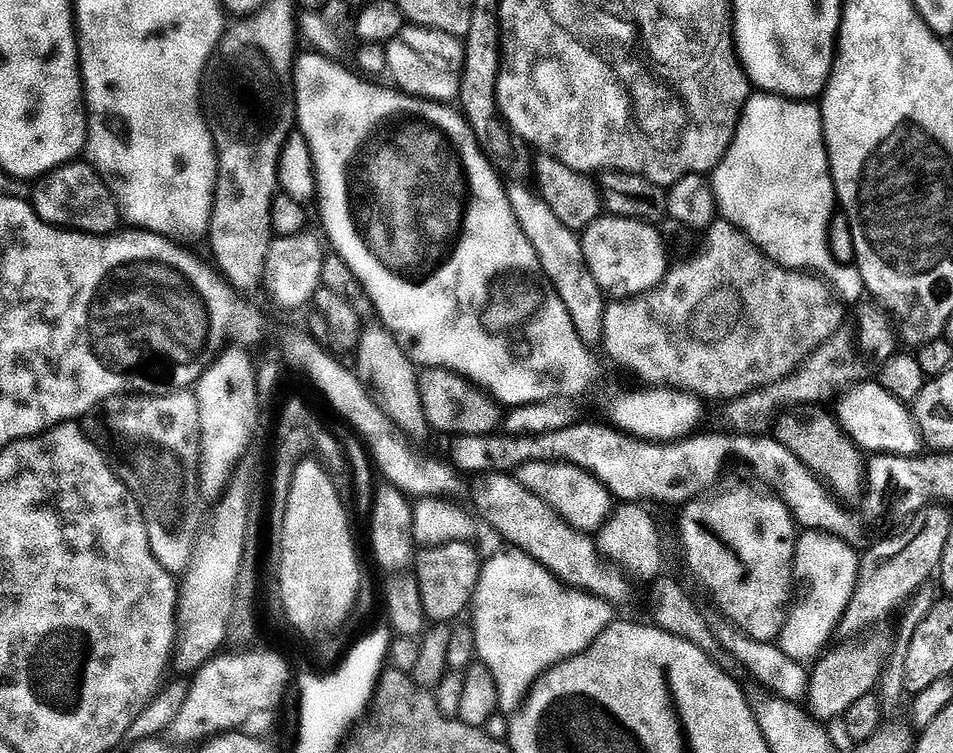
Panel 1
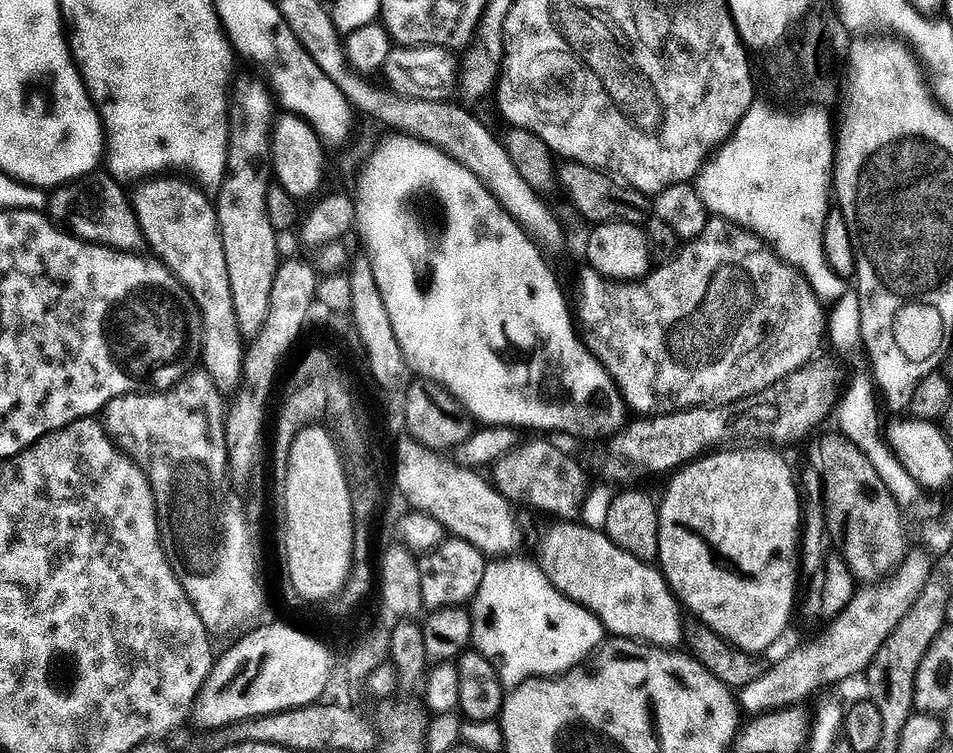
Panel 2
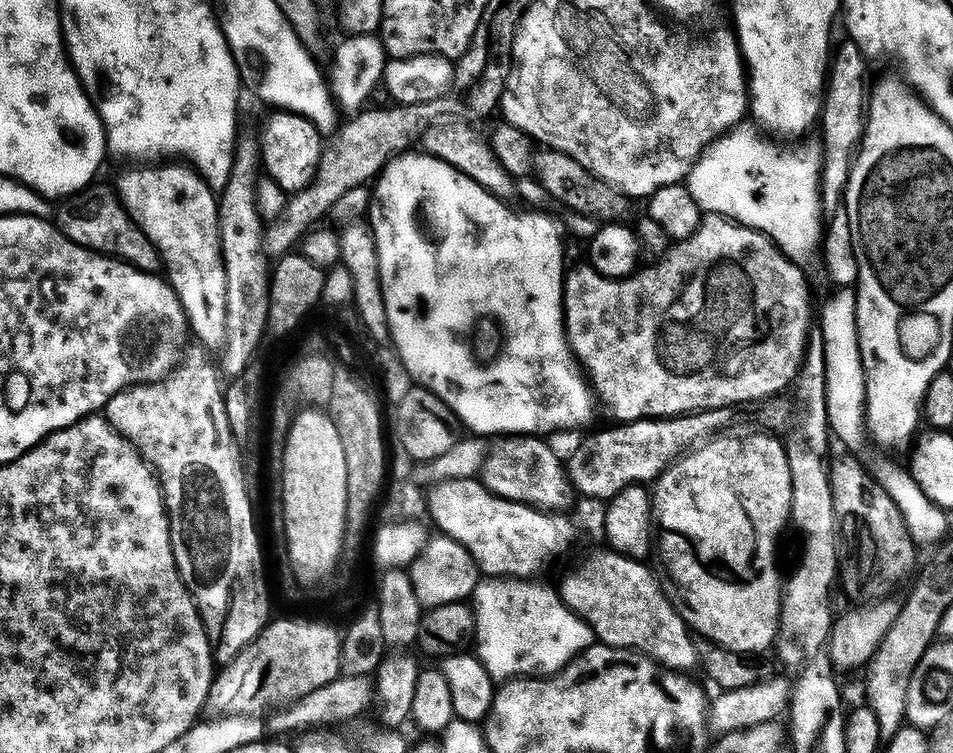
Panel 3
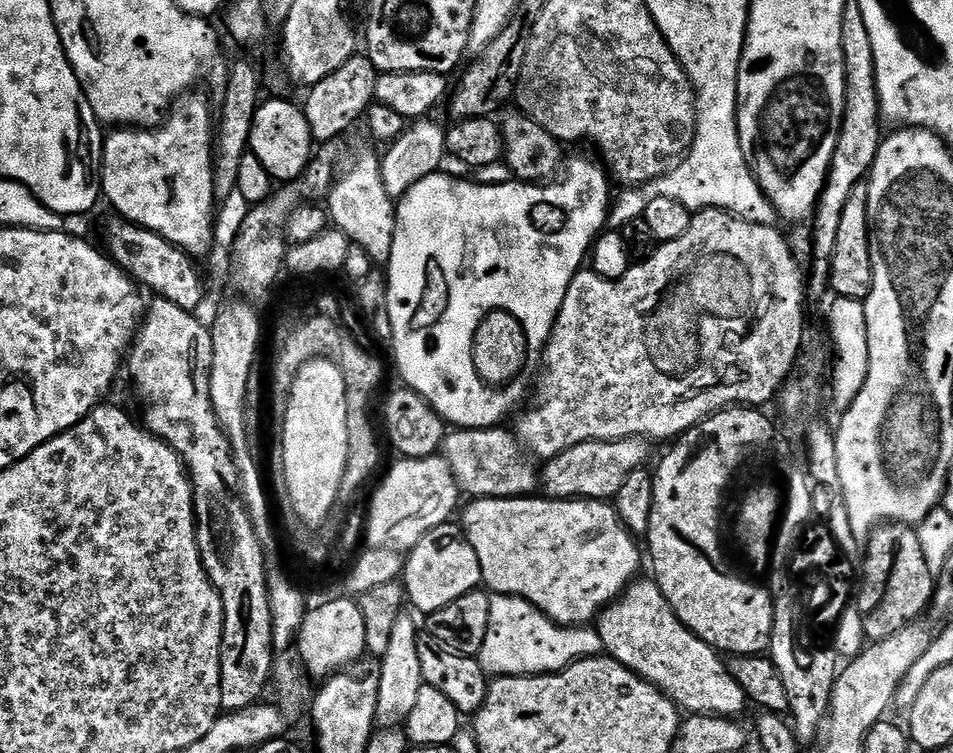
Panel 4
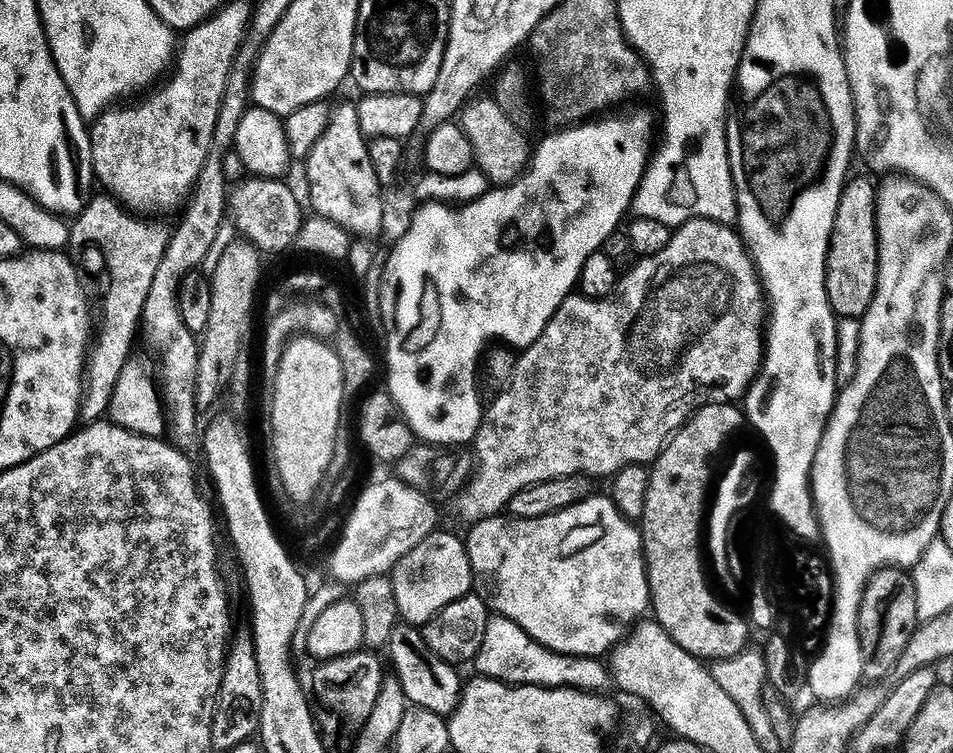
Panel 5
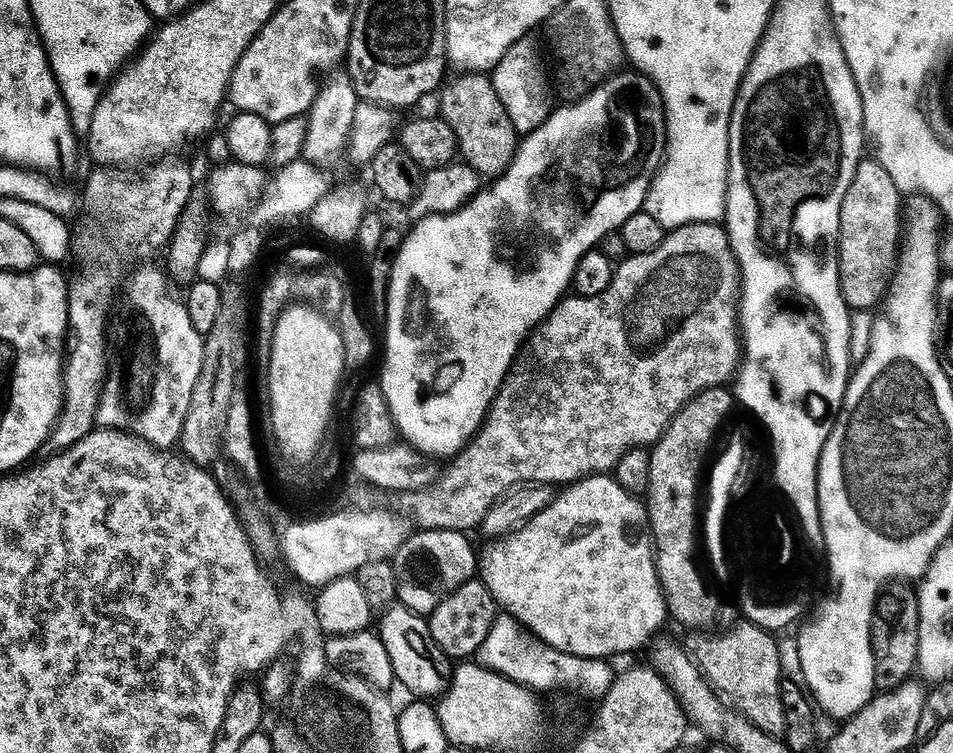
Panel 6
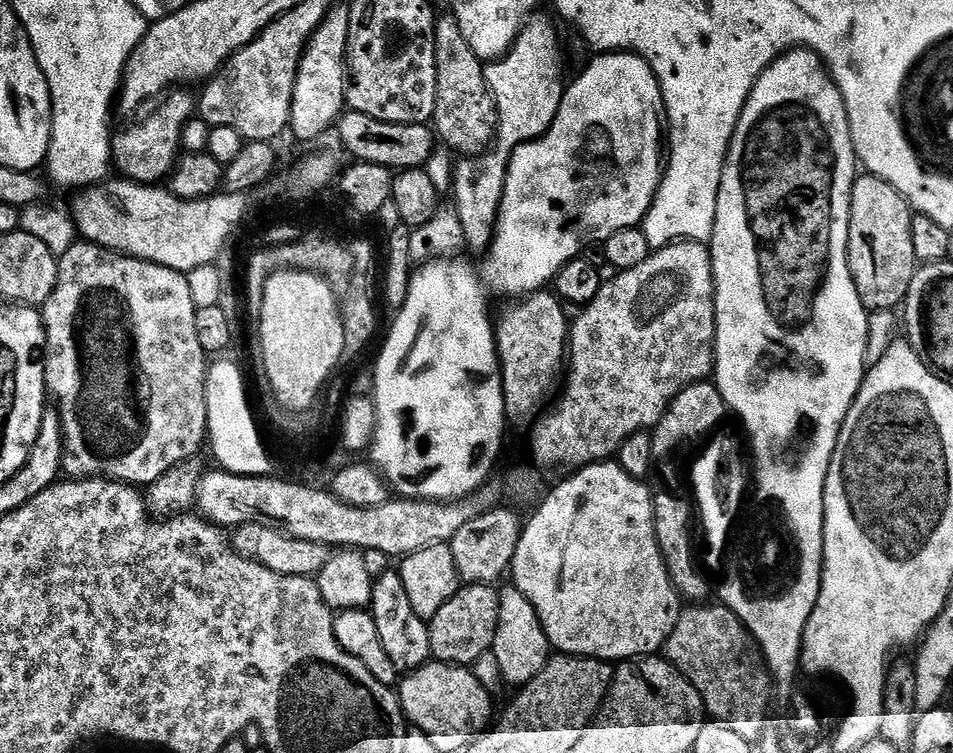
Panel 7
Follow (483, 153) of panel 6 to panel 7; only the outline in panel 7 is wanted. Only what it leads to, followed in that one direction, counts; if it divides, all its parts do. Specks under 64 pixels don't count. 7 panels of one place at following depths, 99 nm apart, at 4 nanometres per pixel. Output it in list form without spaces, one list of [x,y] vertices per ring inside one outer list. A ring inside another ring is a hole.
[[[451,15],[434,24],[436,41],[436,113],[434,132],[460,154],[480,154],[493,143],[496,134],[496,105],[484,81],[484,68],[479,57],[470,50],[462,30]]]

